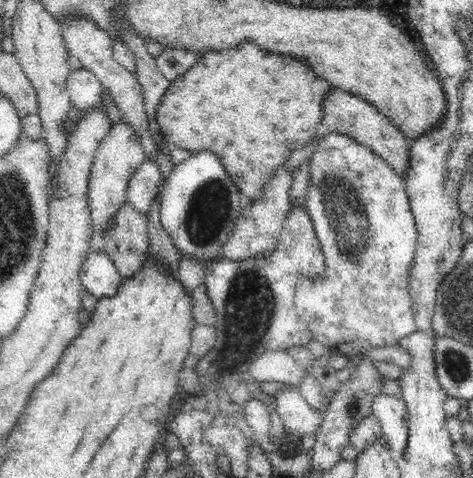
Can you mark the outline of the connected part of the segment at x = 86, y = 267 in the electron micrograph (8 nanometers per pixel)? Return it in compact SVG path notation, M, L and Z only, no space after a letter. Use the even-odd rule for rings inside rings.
M89 251L82 261L79 274L83 290L97 299L115 296L124 282L115 264L104 252Z

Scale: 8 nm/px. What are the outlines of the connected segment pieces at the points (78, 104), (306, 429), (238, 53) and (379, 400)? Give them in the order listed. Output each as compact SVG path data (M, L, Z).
M80 68L71 71L66 80L71 106L81 110L82 114L90 108L102 104L103 88L93 72Z
M298 386L282 387L274 398L274 408L288 432L302 438L317 433L321 423L319 410L305 401Z
M252 40L241 42L234 48L226 48L226 50L210 50L201 54L197 63L189 68L182 76L178 76L173 80L167 90L168 93L162 96L162 102L158 105L157 113L155 116L156 124L158 125L159 132L163 134L163 140L168 145L180 147L188 152L200 152L200 150L208 150L214 152L218 156L218 160L222 160L222 166L225 168L226 174L232 179L235 186L239 188L245 202L255 201L262 196L262 191L267 180L273 175L273 172L286 164L290 154L293 150L306 146L314 134L316 134L316 126L321 124L323 117L324 98L328 96L328 91L331 89L331 84L319 77L307 64L299 58L290 58L283 54L272 54L272 52L264 52L256 46Z
M380 393L374 397L371 407L393 458L401 459L409 440L405 402L400 396Z

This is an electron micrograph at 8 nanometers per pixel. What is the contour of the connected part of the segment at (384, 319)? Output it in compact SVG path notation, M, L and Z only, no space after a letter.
M329 131L328 134L322 136L316 149L310 156L309 164L310 170L308 176L310 176L310 179L308 180L308 187L303 204L305 204L305 209L312 219L320 248L325 256L326 268L324 270L324 276L299 276L295 284L296 296L294 298L294 305L298 312L299 319L307 325L307 328L310 328L314 339L319 341L324 347L328 347L330 351L336 350L342 357L348 359L360 355L366 357L367 352L370 350L397 345L398 341L401 341L404 336L409 336L415 330L414 311L412 311L412 300L410 298L407 272L410 270L411 264L413 263L417 239L417 226L413 217L405 182L382 157L378 156L378 153L374 153L374 151L371 151L366 145L360 144L358 141L354 141L354 139L350 139L350 137L346 136L346 133Z

